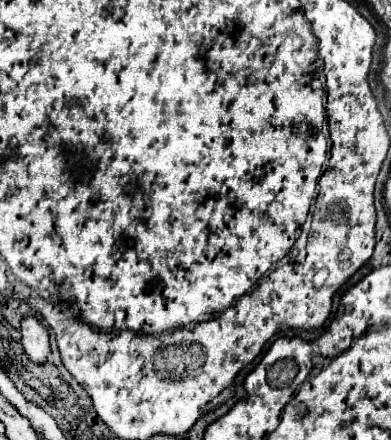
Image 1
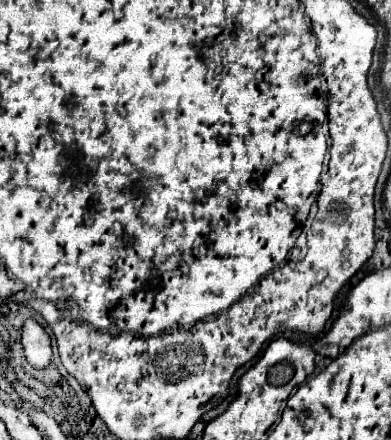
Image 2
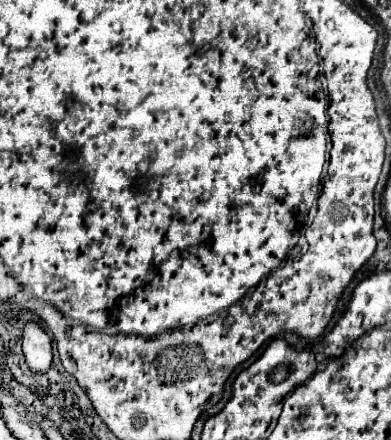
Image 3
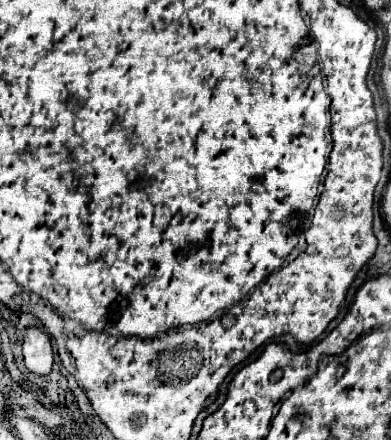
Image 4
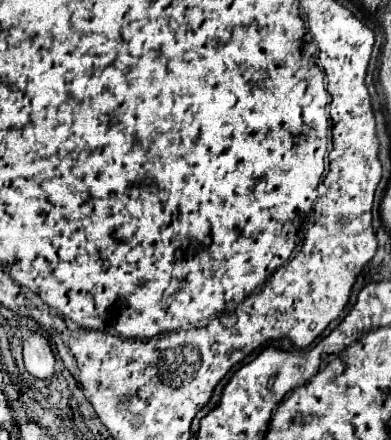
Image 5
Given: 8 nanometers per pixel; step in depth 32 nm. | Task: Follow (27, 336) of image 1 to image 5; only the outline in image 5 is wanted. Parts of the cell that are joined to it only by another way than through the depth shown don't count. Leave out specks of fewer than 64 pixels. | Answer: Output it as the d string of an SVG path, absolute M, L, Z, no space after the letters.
M32 334L24 342L24 366L28 374L32 374L38 380L50 380L54 376L56 358L52 354L52 348L48 340L42 334Z

